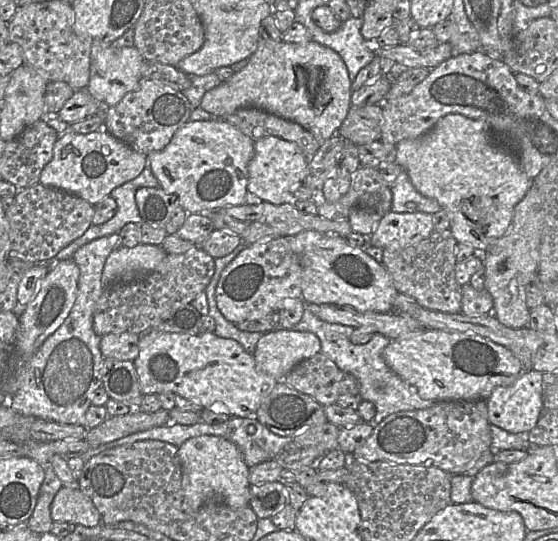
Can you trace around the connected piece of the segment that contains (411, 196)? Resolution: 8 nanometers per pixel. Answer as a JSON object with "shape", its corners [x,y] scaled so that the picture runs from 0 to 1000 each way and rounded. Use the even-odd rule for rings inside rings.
{"shape":[[[722,312],[699,349],[704,360],[701,384],[704,392],[760,392],[774,397],[792,388],[781,370],[758,362],[744,349],[731,322]]]}

